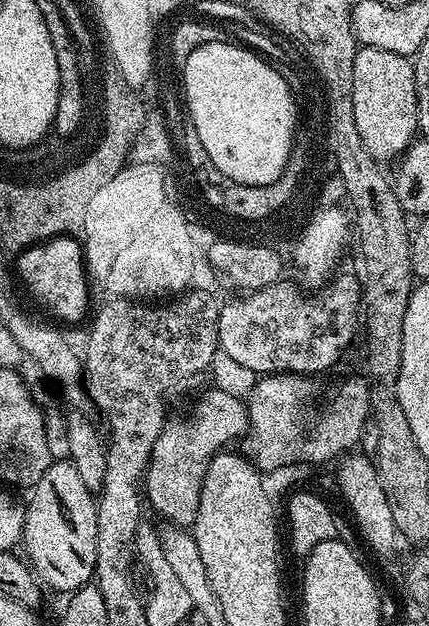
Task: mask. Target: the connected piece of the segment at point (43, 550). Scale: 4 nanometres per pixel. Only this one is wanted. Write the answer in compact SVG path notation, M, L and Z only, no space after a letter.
M51 461L44 476L29 491L30 502L25 503L26 515L22 529L21 545L26 546L25 557L35 575L47 587L54 590L73 592L82 586L91 585L96 568L96 540L98 539L98 503L95 495L86 487L84 480L80 480L80 472L69 462Z

